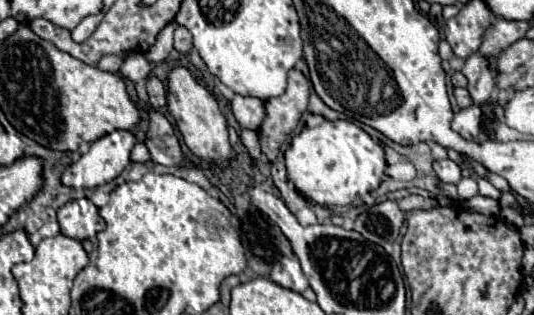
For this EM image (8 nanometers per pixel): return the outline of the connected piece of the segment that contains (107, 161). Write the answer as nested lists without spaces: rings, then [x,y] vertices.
[[[116,130],[90,144],[88,152],[78,162],[68,166],[60,178],[62,186],[68,188],[96,188],[108,184],[130,162],[130,150],[136,136],[126,130]]]

